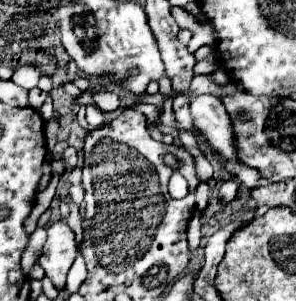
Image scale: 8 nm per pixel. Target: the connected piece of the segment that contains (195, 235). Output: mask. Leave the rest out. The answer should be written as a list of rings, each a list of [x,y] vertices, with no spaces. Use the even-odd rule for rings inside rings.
[[[196,210],[193,217],[189,220],[187,226],[187,240],[189,248],[196,251],[200,247],[202,233],[201,233],[201,215],[199,210]]]

